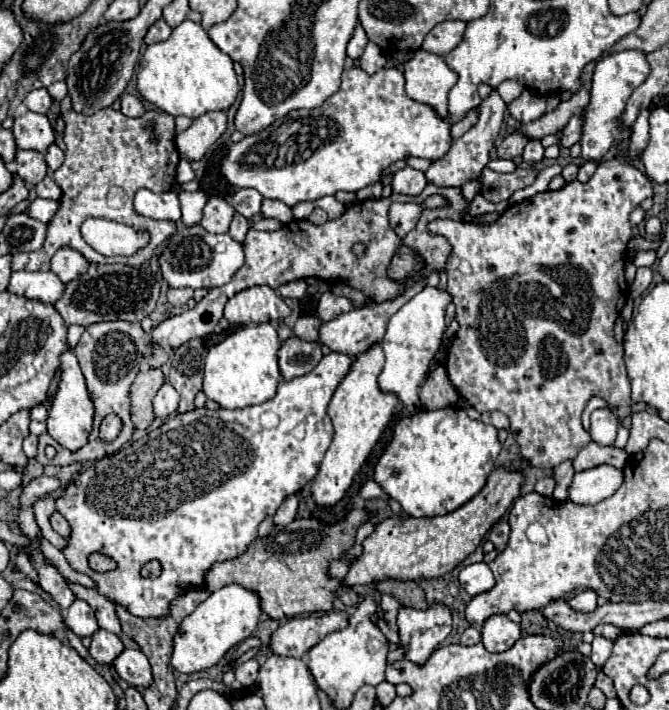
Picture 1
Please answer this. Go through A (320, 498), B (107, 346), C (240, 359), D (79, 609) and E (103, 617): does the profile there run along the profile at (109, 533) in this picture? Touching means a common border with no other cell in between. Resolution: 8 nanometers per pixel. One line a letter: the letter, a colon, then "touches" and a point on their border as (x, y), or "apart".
A: touches (331, 420)
B: touches (110, 454)
C: touches (253, 404)
D: apart
E: touches (103, 595)

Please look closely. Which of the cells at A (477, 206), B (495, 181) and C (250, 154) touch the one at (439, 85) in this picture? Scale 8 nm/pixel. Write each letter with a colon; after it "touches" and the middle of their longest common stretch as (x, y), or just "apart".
A: apart
B: apart
C: touches (420, 101)

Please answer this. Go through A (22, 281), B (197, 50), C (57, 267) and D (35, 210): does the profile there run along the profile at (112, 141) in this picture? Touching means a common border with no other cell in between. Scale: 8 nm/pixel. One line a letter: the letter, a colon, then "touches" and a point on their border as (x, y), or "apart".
A: touches (30, 270)
B: touches (166, 112)
C: touches (70, 248)
D: touches (56, 213)

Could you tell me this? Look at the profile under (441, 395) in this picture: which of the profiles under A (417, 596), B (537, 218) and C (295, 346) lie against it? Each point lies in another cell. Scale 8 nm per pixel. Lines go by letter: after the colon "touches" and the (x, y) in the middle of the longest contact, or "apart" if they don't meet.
A: apart
B: touches (451, 382)
C: apart

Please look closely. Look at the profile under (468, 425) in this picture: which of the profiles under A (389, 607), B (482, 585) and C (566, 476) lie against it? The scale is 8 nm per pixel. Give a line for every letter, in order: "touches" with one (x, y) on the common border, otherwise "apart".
A: apart
B: apart
C: apart

